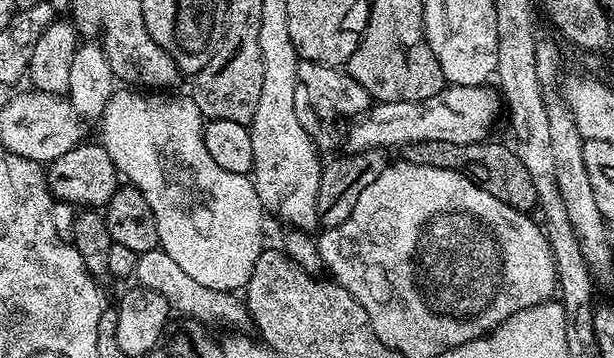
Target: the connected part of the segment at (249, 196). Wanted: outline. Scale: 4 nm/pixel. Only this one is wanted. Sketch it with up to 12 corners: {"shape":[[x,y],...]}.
{"shape":[[114,92],[99,141],[195,283],[244,290],[252,180],[192,96]]}

